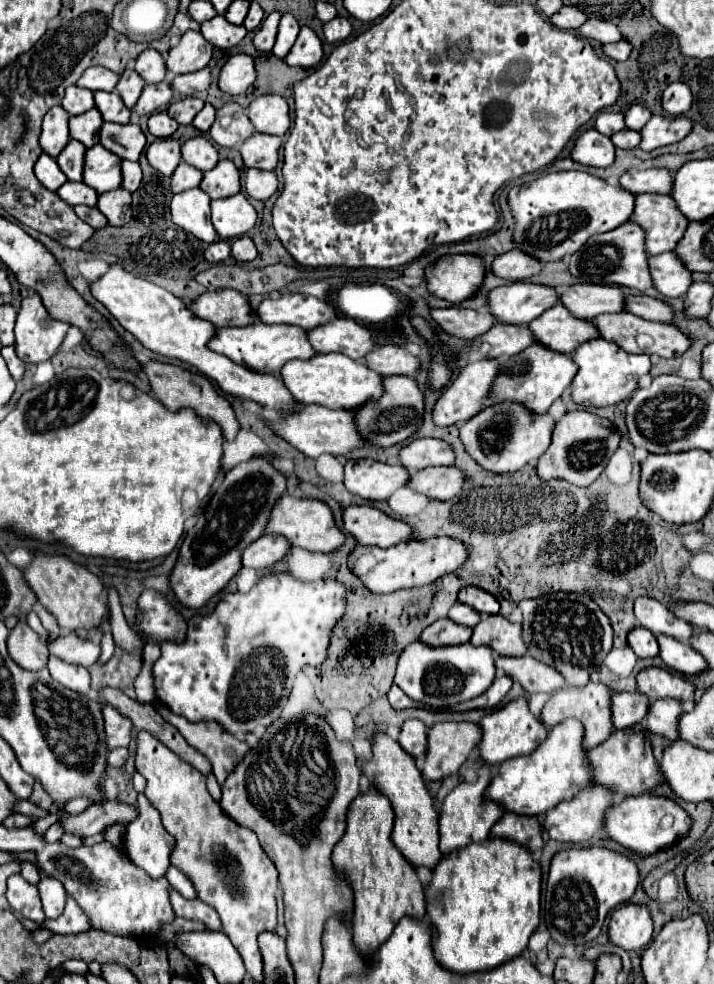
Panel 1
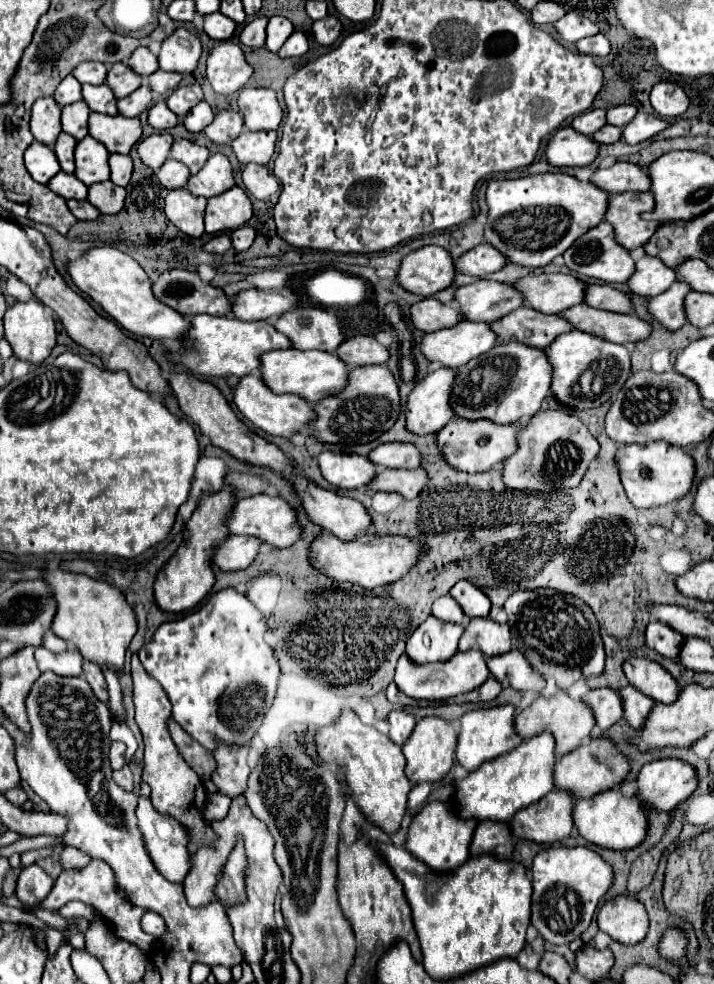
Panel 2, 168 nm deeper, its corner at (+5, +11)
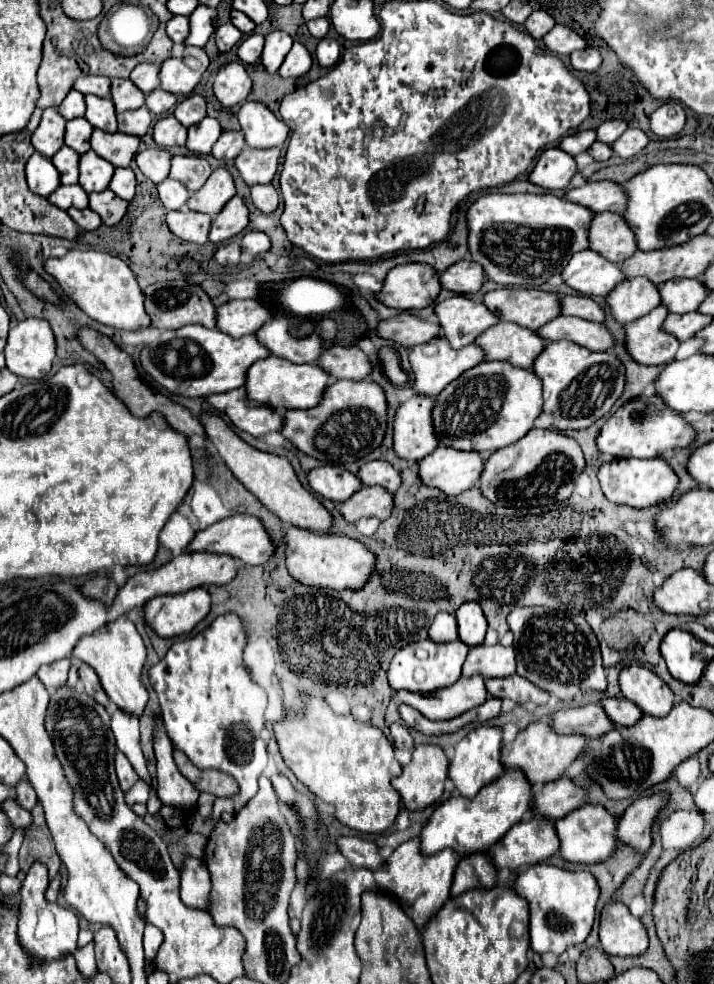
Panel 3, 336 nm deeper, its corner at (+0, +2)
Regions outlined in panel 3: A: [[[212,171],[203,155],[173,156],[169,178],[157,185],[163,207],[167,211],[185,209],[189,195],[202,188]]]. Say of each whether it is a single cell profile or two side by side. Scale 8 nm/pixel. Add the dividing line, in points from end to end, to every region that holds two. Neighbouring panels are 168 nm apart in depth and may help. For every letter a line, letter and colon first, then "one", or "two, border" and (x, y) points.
A: two, border (169, 177), (173, 177), (181, 182), (189, 194)

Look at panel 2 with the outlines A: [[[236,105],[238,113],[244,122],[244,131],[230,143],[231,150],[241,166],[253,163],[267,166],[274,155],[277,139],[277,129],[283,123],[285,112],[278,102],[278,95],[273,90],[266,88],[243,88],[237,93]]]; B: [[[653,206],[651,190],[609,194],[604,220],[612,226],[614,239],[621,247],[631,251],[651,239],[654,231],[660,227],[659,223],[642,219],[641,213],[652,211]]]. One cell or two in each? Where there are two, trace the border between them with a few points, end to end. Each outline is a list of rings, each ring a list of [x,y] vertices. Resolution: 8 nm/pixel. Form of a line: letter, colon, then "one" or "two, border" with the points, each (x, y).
A: two, border (244, 129), (260, 130), (276, 131)
B: one

